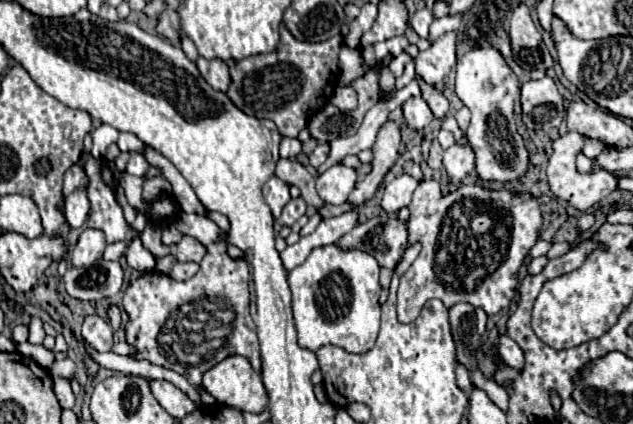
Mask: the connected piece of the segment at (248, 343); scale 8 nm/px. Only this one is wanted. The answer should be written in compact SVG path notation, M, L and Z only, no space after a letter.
M180 212L174 218L174 226L183 234L197 239L206 246L206 256L200 262L200 270L184 282L176 282L166 274L160 272L144 272L138 280L130 282L124 290L122 304L128 314L126 330L126 342L132 344L138 350L140 358L146 358L152 364L160 364L164 368L170 368L178 374L184 374L192 380L194 386L200 386L202 376L208 368L218 364L222 358L240 354L250 360L256 372L262 370L260 360L260 348L258 348L258 336L256 326L248 312L248 264L244 260L232 260L227 254L227 239L222 238L222 230L200 214L186 214Z

